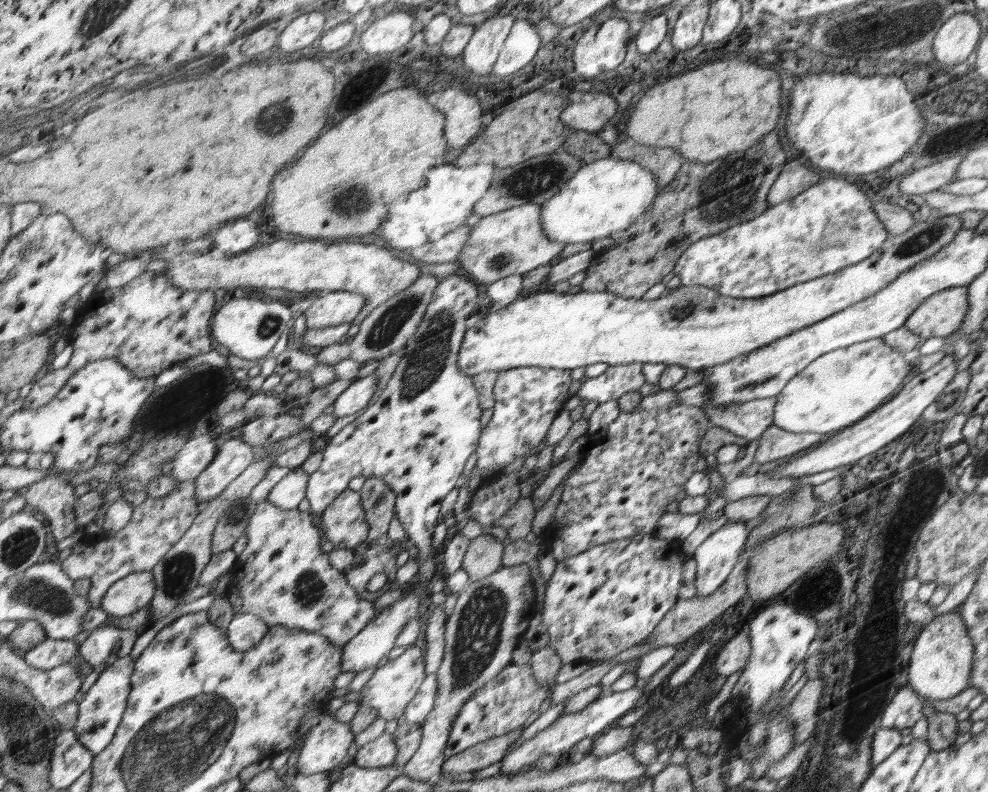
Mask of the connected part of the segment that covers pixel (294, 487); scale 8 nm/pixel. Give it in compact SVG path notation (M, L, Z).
M301 468L291 470L270 491L268 501L281 509L296 509L305 499L309 474Z

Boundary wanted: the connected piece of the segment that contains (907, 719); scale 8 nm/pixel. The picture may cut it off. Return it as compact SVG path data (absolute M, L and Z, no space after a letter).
M906 684L902 690L896 692L890 700L890 704L886 706L881 719L881 728L902 731L918 722L918 718L923 714L922 700L918 700L914 691L915 689Z

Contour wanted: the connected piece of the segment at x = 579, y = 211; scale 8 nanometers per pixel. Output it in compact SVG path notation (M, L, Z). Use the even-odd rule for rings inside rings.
M606 157L592 163L584 163L580 172L572 176L560 190L554 194L550 200L540 204L540 221L543 230L549 240L553 242L564 242L566 244L594 242L596 238L610 237L612 232L617 234L626 231L636 223L648 208L652 207L652 202L658 195L658 185L656 177L648 168L642 167L636 161L630 159L620 159L618 157Z

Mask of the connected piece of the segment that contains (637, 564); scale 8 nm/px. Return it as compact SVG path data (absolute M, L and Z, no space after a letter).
M652 533L610 540L558 562L546 584L543 604L539 608L548 638L550 636L549 646L558 653L563 664L609 660L634 647L655 630L677 603L676 594L682 586L682 564L684 560L678 548Z

